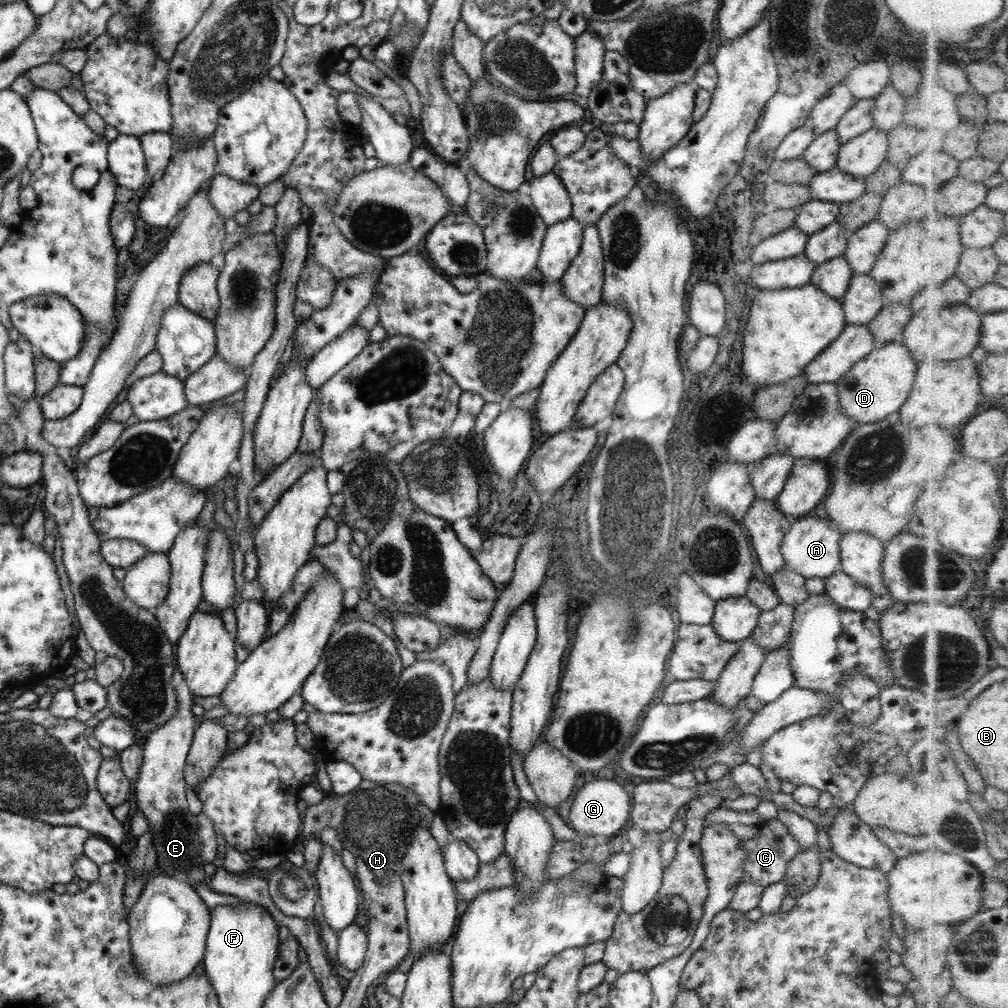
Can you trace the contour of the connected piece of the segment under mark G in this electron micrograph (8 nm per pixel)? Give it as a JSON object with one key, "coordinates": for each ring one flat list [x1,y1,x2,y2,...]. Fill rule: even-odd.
{"coordinates":[[593,780,585,782,573,797,568,818,573,830,602,840,623,835,629,826,630,810,630,795,625,786,613,780]]}

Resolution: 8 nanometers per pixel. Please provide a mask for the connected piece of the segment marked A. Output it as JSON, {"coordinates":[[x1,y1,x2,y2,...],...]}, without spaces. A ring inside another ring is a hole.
{"coordinates":[[812,512,795,518,786,530,780,552,784,565,789,566,795,574,803,578,829,578,830,574,841,570,839,558,839,542,841,536,837,531,832,531,827,519,821,519]]}

